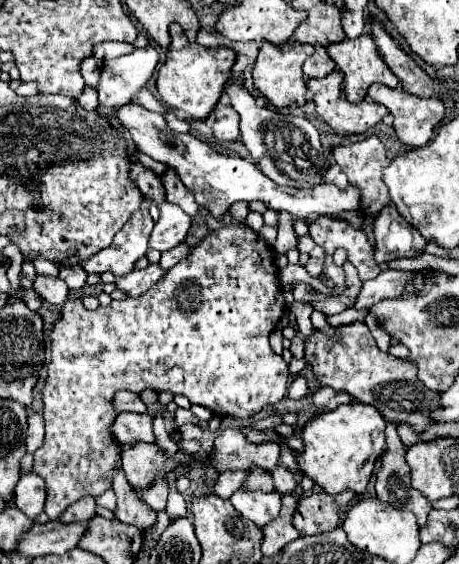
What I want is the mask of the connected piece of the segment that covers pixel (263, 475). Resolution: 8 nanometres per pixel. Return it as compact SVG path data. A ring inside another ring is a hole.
M253 468L249 472L243 488L247 488L247 490L273 490L271 476L265 470L261 470L261 468Z

